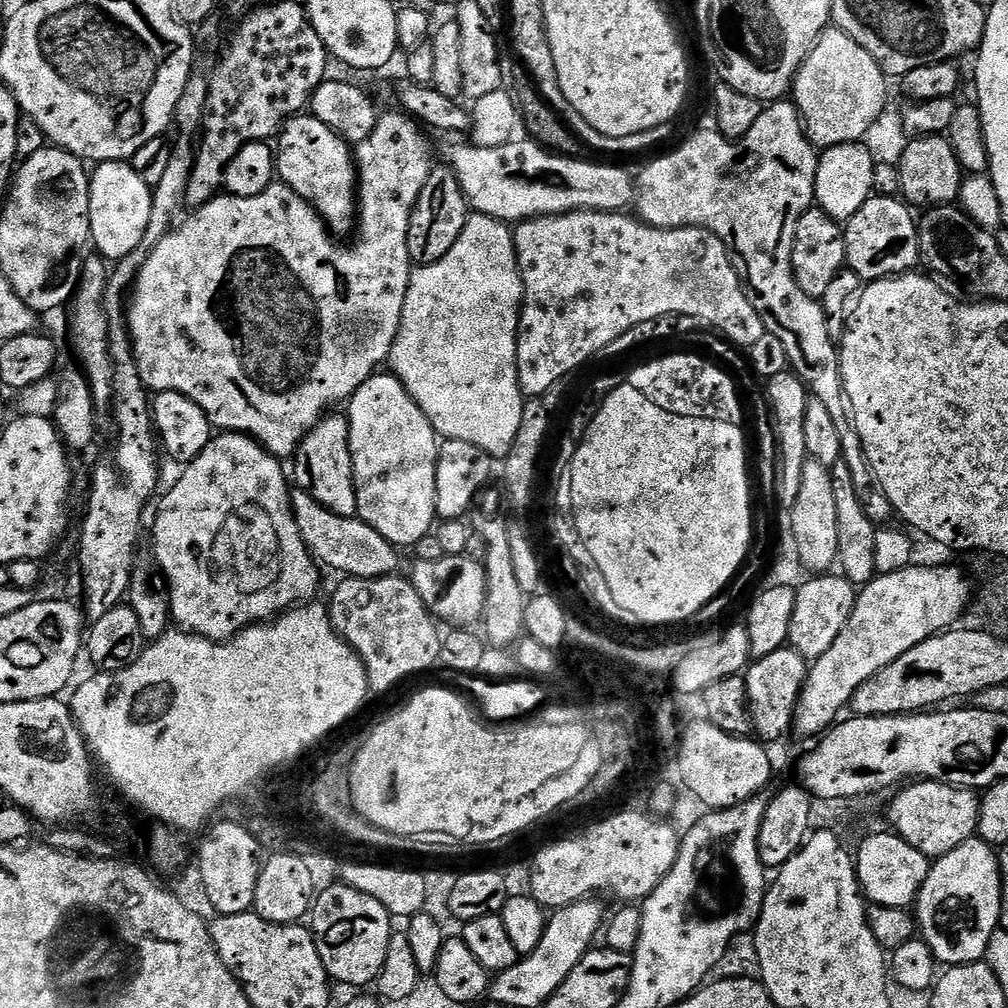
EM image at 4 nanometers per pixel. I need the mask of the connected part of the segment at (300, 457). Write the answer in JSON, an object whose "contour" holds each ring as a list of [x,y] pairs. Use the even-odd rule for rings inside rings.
{"contour":[[[326,414],[324,417],[316,423],[308,433],[304,435],[304,440],[298,446],[298,450],[296,451],[294,457],[294,463],[296,463],[296,480],[294,476],[294,484],[299,491],[305,492],[306,494],[310,494],[314,497],[319,504],[322,506],[326,506],[330,509],[334,514],[338,514],[339,516],[356,516],[356,479],[354,478],[354,474],[352,473],[352,447],[350,446],[350,442],[348,441],[348,417],[347,415],[340,414],[340,416],[332,416],[336,414]]]}

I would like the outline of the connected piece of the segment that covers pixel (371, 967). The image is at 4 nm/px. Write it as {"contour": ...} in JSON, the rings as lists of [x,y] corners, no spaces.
{"contour":[[[335,882],[329,888],[321,887],[312,905],[310,913],[310,931],[316,945],[318,954],[326,966],[329,977],[340,984],[349,984],[352,990],[364,990],[367,986],[375,985],[378,974],[386,962],[386,952],[390,950],[390,938],[394,935],[394,918],[382,906],[382,902],[377,902],[375,898],[370,898],[370,894],[362,894],[362,890],[354,890],[343,882]]]}

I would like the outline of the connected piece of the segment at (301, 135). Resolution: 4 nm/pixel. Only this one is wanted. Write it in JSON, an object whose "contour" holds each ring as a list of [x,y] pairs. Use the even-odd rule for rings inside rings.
{"contour":[[[301,114],[287,120],[278,133],[279,140],[280,148],[278,144],[275,149],[279,179],[315,208],[327,224],[329,232],[340,237],[346,235],[351,228],[353,231],[358,220],[358,173],[354,152],[348,141],[343,140],[330,125],[326,125],[313,114]]]}

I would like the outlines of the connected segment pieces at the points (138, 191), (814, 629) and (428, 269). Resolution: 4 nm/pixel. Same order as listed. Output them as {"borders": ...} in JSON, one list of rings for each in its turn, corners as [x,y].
{"borders":[[[[109,160],[95,165],[96,173],[90,176],[90,240],[95,251],[105,261],[118,262],[129,256],[142,242],[146,226],[150,226],[152,189],[138,174],[134,174],[131,163]]],[[[816,574],[808,579],[812,580],[796,588],[796,613],[790,626],[788,644],[811,662],[826,654],[830,646],[834,646],[834,638],[838,638],[846,622],[850,622],[850,614],[856,606],[858,588],[842,574]]],[[[473,211],[468,217],[466,226],[462,230],[462,234],[458,238],[458,242],[454,242],[454,246],[450,246],[450,250],[442,258],[438,258],[438,262],[433,264],[421,264],[415,269],[410,278],[410,290],[406,290],[406,306],[402,306],[402,322],[400,323],[400,329],[396,335],[396,341],[392,347],[392,354],[390,357],[390,365],[392,364],[391,371],[402,382],[402,386],[406,386],[406,390],[414,402],[418,402],[418,406],[422,410],[422,414],[426,414],[426,418],[430,422],[430,426],[436,432],[437,437],[444,440],[457,440],[458,442],[470,442],[474,446],[478,446],[482,450],[486,450],[494,458],[505,458],[510,454],[511,446],[514,445],[514,440],[518,435],[518,428],[522,423],[523,408],[526,401],[524,391],[520,388],[520,379],[518,378],[518,366],[516,365],[516,338],[520,334],[520,310],[524,307],[524,282],[522,280],[522,274],[520,273],[520,263],[516,261],[516,241],[514,239],[514,232],[511,227],[503,220],[495,220],[490,218],[486,214],[482,214],[478,211]]]]}

